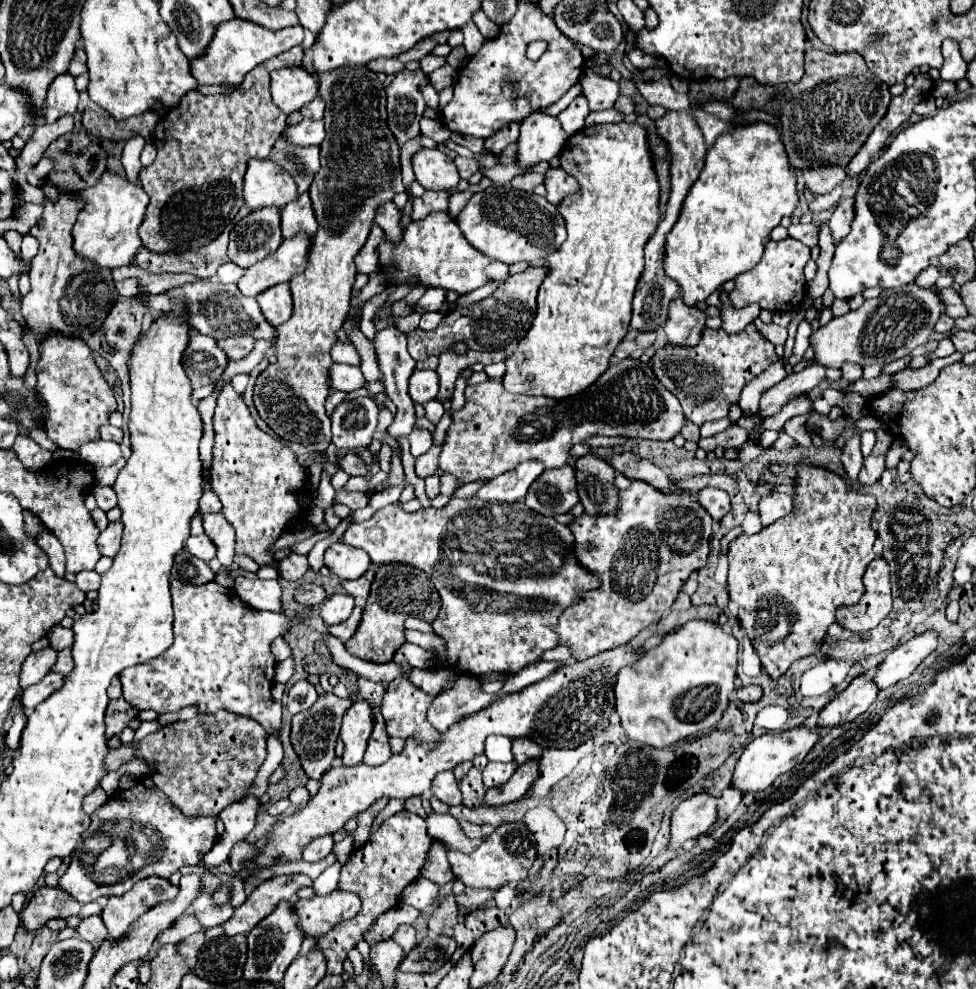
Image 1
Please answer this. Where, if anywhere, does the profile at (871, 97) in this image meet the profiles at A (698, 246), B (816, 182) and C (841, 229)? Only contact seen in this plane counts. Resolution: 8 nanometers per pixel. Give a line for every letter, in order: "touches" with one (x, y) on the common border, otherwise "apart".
A: touches (785, 149)
B: touches (825, 165)
C: apart

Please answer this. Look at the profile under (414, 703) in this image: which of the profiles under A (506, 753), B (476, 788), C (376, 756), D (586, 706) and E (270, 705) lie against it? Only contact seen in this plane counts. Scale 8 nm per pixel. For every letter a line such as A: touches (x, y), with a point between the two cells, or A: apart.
A: apart
B: apart
C: touches (384, 722)
D: touches (424, 742)
E: apart

